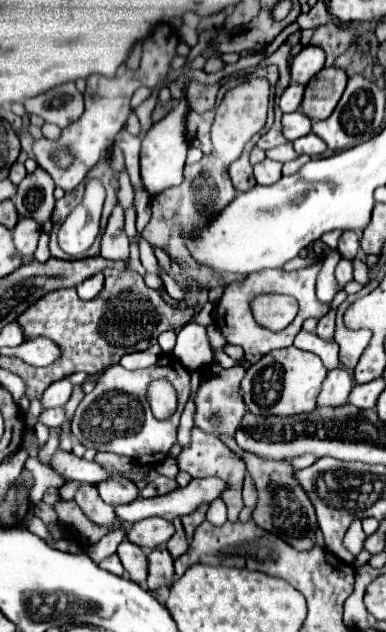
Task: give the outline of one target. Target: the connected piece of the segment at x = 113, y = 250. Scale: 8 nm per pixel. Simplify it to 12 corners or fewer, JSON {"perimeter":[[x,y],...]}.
{"perimeter":[[114,208],[102,236],[102,258],[128,260],[124,210]]}

